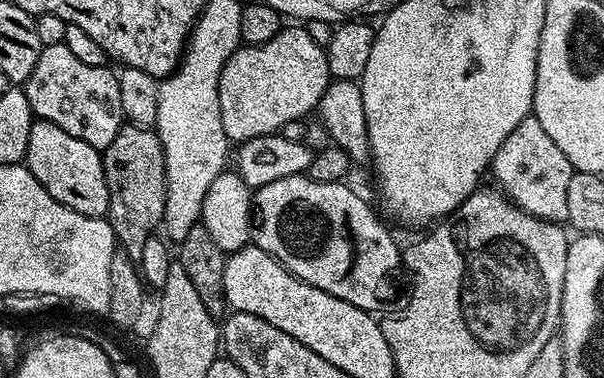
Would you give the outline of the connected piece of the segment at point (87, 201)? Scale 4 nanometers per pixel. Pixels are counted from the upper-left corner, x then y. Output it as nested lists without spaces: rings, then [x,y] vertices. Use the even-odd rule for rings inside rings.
[[[35,118],[32,133],[28,133],[28,153],[24,160],[25,167],[60,201],[60,205],[68,205],[68,209],[76,209],[76,213],[84,213],[88,217],[103,218],[110,209],[110,194],[104,177],[104,165],[100,152],[88,141],[80,141],[80,137],[72,137],[72,133],[64,133],[60,125],[52,125],[52,121]]]

